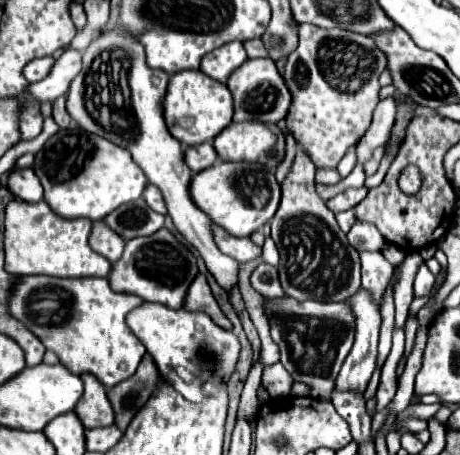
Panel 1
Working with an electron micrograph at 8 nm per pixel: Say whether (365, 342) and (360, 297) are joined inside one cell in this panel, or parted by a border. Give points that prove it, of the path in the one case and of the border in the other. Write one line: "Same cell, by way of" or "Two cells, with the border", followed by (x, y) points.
Same cell, by way of (366, 320)

